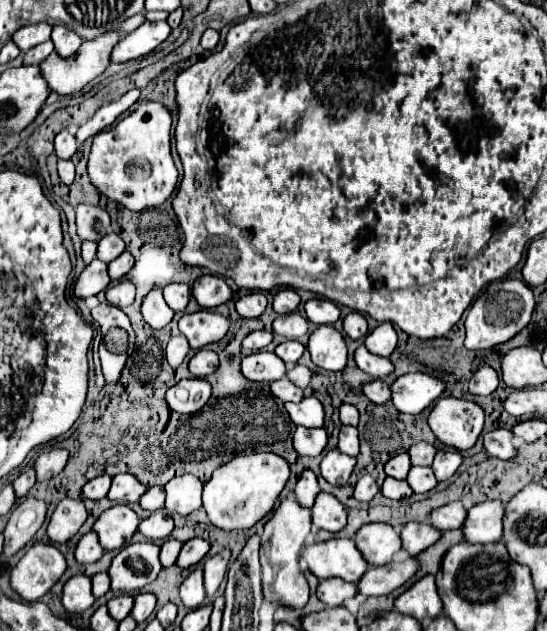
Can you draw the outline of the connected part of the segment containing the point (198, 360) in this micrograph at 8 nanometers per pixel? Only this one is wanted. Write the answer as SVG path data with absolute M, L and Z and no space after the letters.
M198 350L190 358L190 374L194 378L204 378L218 368L218 354L212 350Z

